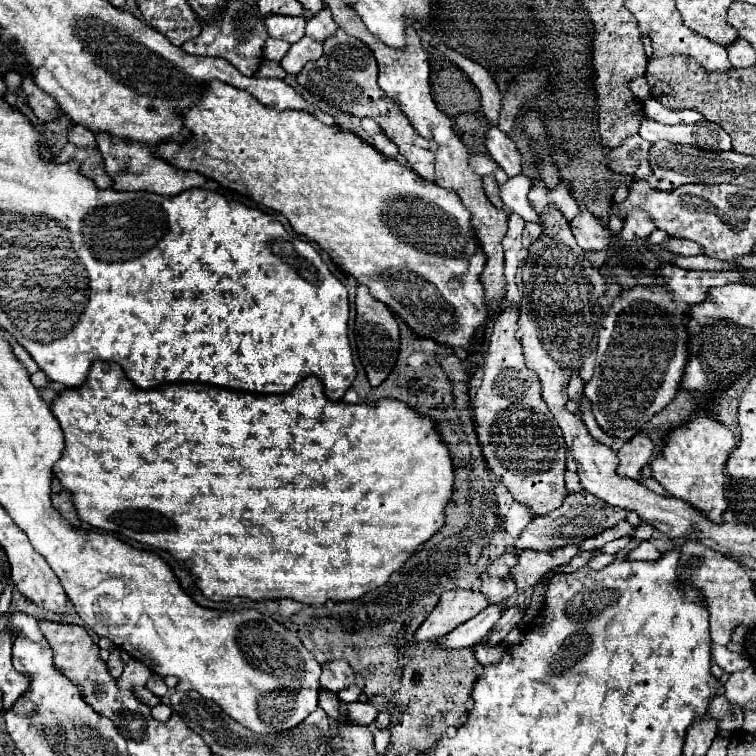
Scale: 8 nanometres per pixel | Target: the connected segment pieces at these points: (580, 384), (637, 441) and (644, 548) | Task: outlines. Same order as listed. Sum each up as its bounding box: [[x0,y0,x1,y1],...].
[[566,376,584,406],[618,432,654,480],[628,542,662,562]]

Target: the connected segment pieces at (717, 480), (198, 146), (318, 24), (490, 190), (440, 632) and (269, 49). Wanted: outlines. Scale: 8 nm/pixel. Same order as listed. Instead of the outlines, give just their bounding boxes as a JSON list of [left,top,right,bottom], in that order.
[[650,414,736,524],[154,80,486,350],[306,10,338,40],[482,176,504,208],[416,590,488,640],[264,38,290,62]]

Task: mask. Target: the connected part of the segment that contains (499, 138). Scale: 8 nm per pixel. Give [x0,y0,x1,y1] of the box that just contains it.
[486,126,522,178]

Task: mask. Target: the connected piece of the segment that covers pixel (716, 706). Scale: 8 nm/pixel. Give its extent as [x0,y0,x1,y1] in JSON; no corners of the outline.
[708,694,742,736]

